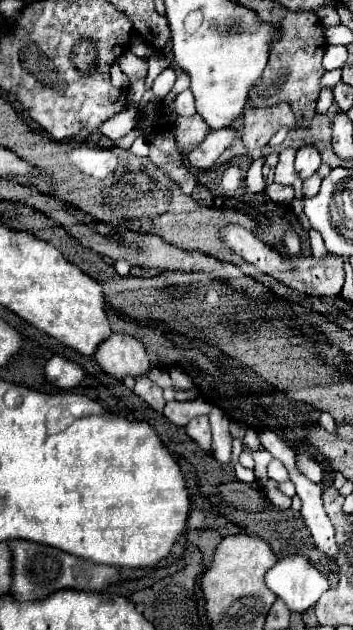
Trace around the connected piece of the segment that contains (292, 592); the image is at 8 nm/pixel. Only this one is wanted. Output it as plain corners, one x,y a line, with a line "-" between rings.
307,556
281,558
265,574
265,582
269,590
293,612
309,610
329,588
327,578
311,564

